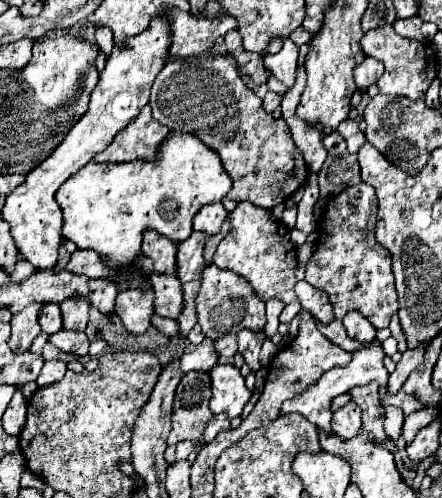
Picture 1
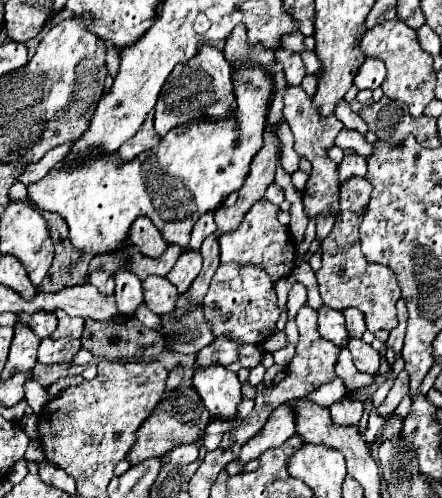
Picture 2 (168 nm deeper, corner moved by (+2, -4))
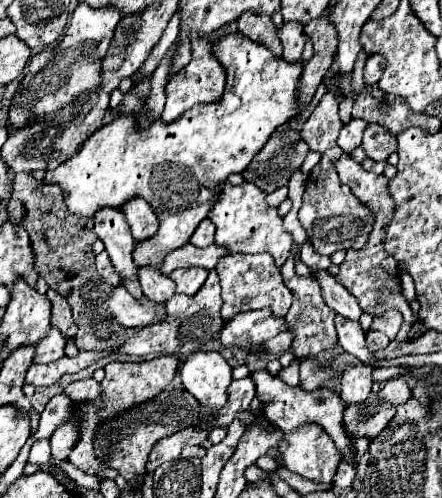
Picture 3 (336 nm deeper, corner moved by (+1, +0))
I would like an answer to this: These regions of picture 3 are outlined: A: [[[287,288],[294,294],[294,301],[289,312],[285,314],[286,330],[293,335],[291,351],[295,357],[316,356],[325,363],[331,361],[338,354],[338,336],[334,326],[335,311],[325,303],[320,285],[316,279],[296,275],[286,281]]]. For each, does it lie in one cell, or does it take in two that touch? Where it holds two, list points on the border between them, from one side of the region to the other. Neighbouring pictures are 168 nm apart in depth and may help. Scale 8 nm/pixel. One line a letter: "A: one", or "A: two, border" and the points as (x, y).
A: one

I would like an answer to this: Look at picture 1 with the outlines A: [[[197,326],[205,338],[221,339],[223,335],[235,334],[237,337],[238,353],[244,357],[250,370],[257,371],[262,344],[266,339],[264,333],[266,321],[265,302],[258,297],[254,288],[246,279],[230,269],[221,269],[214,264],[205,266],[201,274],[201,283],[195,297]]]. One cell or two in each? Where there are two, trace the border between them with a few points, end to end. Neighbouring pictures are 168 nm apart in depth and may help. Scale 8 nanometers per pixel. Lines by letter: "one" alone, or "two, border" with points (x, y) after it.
A: two, border (262, 330), (240, 329), (235, 334)

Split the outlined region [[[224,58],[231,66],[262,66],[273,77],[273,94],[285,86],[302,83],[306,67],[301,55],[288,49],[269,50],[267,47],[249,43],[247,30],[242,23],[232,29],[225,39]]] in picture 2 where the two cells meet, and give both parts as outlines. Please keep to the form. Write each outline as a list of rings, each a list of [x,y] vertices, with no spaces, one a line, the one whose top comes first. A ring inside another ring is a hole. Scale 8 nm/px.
[[[242,23],[232,29],[228,38],[225,39],[224,58],[231,66],[262,66],[273,77],[273,94],[284,90],[287,86],[283,68],[277,63],[275,50],[249,43],[247,30]]]
[[[279,48],[279,50],[275,50],[275,56],[277,63],[280,63],[283,68],[287,86],[300,85],[307,73],[301,55],[288,49]]]

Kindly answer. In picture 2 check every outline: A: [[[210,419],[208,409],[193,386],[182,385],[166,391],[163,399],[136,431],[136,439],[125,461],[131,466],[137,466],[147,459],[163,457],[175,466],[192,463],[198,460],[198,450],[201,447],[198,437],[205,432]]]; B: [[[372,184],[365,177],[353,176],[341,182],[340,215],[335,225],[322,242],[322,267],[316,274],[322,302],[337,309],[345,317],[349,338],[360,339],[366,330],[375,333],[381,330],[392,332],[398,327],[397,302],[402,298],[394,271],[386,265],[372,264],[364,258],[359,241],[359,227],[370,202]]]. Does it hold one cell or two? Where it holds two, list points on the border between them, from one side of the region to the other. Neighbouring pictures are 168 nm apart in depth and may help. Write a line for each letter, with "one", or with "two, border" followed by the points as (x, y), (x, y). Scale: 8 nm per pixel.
A: two, border (197, 441), (179, 444), (166, 458)
B: two, border (340, 311), (352, 306), (357, 308), (363, 315), (367, 329)

